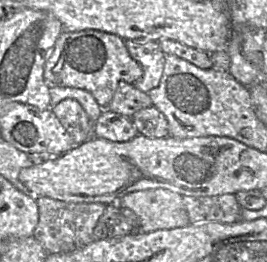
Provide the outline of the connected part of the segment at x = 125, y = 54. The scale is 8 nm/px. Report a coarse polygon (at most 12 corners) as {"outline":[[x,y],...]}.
{"outline":[[60,34],[45,63],[49,88],[84,89],[107,108],[142,67],[125,40]]}

